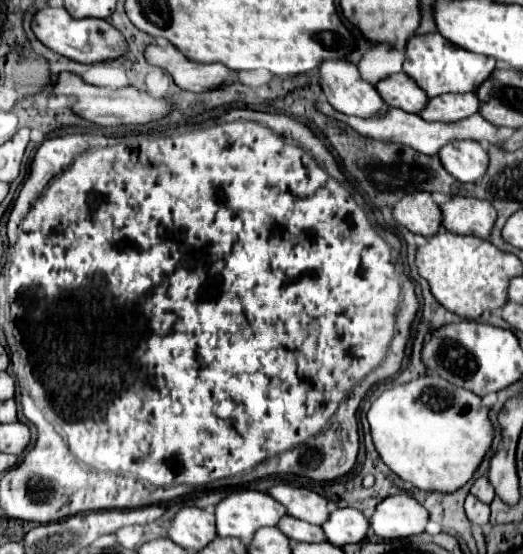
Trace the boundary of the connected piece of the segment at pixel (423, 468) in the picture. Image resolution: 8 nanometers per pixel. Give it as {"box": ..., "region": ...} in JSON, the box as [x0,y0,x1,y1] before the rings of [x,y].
{"box":[367,376,493,492],"region":[[[421,376],[383,390],[367,412],[381,460],[419,490],[453,492],[479,468],[493,442],[493,426],[481,398],[439,376]]]}

